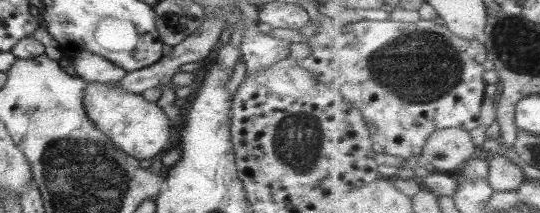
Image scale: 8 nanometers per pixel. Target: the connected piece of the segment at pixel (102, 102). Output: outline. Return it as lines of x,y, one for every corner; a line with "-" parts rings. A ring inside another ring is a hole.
86,83
83,108
93,126
105,135
122,153
147,163
166,147
170,139
170,123
163,109
155,102
144,100
141,94
124,91
115,83

